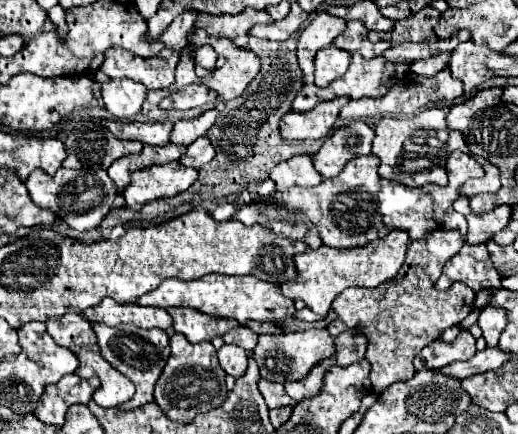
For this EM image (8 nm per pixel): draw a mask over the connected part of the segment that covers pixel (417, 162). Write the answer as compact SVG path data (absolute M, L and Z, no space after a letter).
M428 108L414 118L396 120L382 118L376 128L376 136L372 142L372 154L380 158L378 174L386 180L400 182L404 186L422 186L428 182L446 184L446 158L450 152L470 152L464 136L458 130L450 130L446 126L446 112L442 108Z

